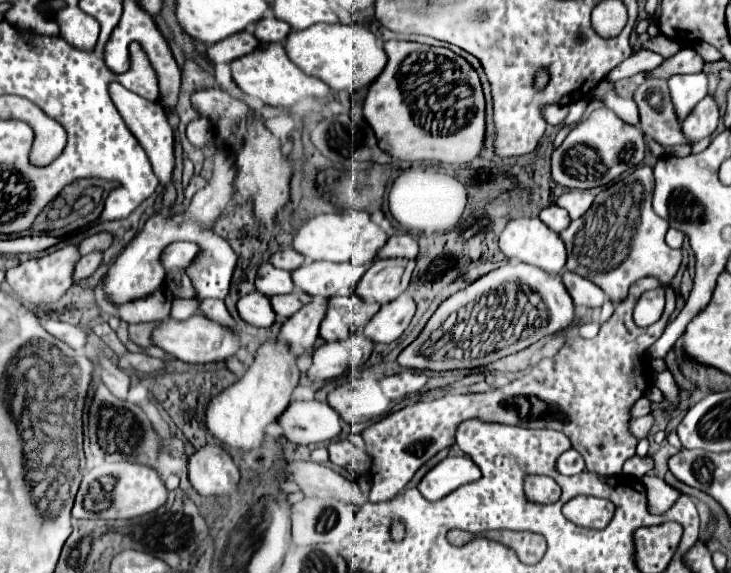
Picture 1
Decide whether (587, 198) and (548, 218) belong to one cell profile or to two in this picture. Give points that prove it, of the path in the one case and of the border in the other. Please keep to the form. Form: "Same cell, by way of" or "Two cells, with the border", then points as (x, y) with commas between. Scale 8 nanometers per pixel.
Two cells, with the border (554, 202), (558, 206), (561, 206), (562, 208), (565, 208), (568, 211), (571, 220)

